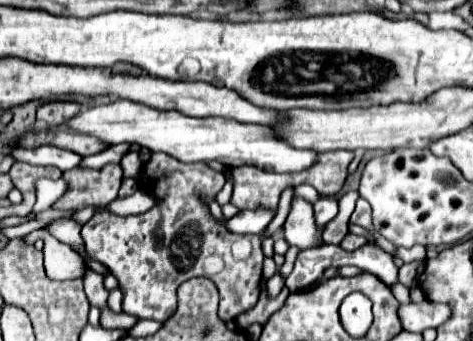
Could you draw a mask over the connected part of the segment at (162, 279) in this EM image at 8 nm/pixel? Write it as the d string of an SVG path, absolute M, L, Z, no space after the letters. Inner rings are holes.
M151 154L149 162L143 164L139 186L155 198L155 206L145 214L125 218L107 210L107 204L115 200L115 194L107 194L107 166L77 166L63 172L63 180L67 182L67 190L53 208L97 208L93 218L81 228L81 238L85 242L87 256L107 266L107 270L119 280L125 294L123 310L127 314L139 320L169 320L177 312L177 288L195 276L205 276L219 288L219 318L223 322L237 318L241 312L257 304L265 258L261 250L261 236L247 236L253 250L249 258L239 260L233 256L233 244L239 234L225 230L225 224L217 222L209 212L209 202L215 200L217 192L225 184L225 176L221 172L211 170L203 162L183 164L169 154Z

